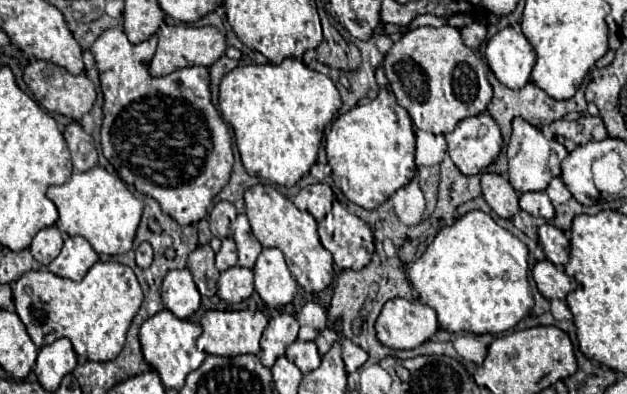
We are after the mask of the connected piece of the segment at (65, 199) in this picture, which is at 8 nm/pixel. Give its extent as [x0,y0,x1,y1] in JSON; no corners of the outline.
[48,166,142,254]

